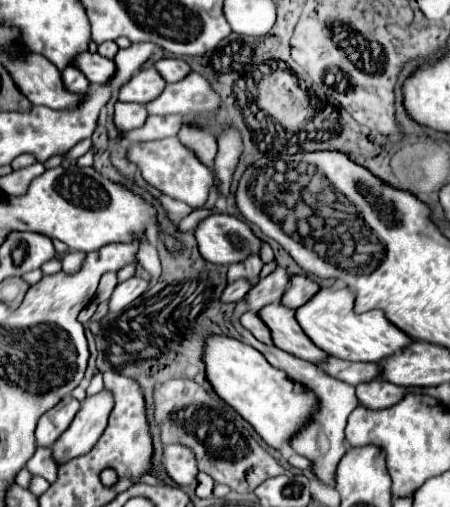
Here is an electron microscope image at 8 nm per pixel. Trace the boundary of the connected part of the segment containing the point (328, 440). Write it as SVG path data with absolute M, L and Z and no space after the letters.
M245 299L237 302L232 321L234 326L239 329L239 333L247 339L247 343L249 343L251 347L255 347L257 351L261 351L261 353L265 355L265 359L267 359L273 367L285 371L285 373L289 375L289 379L297 379L297 383L305 385L305 387L307 387L309 391L313 391L315 397L319 399L319 407L317 407L317 411L313 413L313 419L309 419L307 427L301 427L301 433L293 435L293 439L289 441L289 445L291 445L291 449L293 449L295 453L299 453L299 455L303 455L303 457L307 457L307 459L311 461L311 473L313 473L321 483L333 485L335 469L337 469L339 461L343 459L343 455L345 455L345 451L347 451L345 445L343 445L343 441L345 441L343 429L345 429L345 423L347 423L349 413L359 405L359 401L357 401L357 397L355 397L355 387L351 387L351 385L347 385L347 383L343 383L343 381L339 381L339 379L335 379L335 377L325 375L317 365L307 363L307 361L299 359L299 357L295 357L295 355L289 355L289 353L277 349L275 345L263 345L263 343L259 343L249 331L245 331L245 329L241 327L239 318L244 311Z

